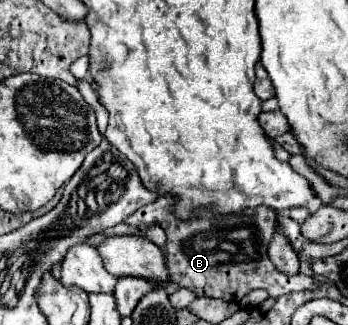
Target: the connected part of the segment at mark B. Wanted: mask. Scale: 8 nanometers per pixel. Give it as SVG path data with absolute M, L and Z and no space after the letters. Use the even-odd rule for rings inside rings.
M160 195L154 203L144 205L126 223L144 229L148 225L160 225L166 231L166 267L170 281L196 291L198 297L216 297L230 303L238 303L252 289L266 289L270 297L280 297L292 291L304 291L314 287L316 279L302 275L280 275L268 259L268 245L276 231L276 211L262 205L240 213L218 215L212 207L204 207L206 215L192 215L190 219L178 219L174 215L174 195Z

